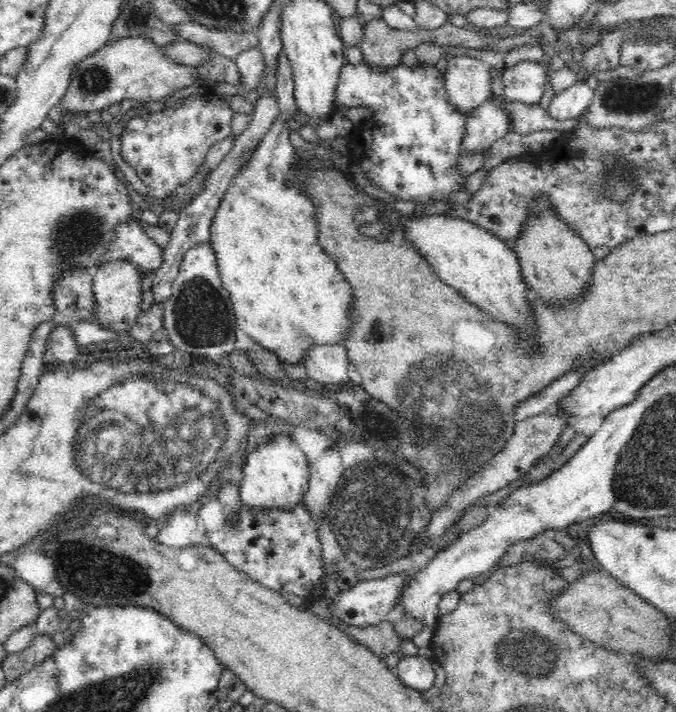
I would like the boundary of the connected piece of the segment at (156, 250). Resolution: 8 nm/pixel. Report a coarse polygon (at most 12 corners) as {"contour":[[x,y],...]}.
{"contour":[[136,218],[116,225],[98,268],[128,261],[143,278],[162,267],[163,249]]}

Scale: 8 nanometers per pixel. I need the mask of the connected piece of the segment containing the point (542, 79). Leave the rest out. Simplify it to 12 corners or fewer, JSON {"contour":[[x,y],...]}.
{"contour":[[540,61],[502,71],[502,98],[538,105],[550,71]]}

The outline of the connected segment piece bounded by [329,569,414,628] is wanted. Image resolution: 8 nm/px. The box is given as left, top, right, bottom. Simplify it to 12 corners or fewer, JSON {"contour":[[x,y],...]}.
{"contour":[[413,571],[358,581],[330,600],[342,627],[386,618]]}

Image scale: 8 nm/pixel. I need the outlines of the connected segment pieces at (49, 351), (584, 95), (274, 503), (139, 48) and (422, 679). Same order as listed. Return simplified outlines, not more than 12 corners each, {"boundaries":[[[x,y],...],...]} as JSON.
{"boundaries":[[[60,324],[46,342],[44,362],[70,365],[79,344]],[[575,82],[555,94],[547,113],[576,119],[592,102],[593,82]],[[274,436],[247,456],[240,498],[292,510],[309,489],[306,455]],[[150,38],[74,66],[60,106],[163,103],[200,78]],[[401,656],[398,677],[408,688],[432,688],[431,659]]]}

